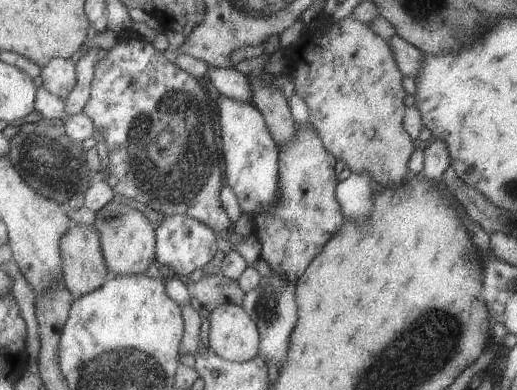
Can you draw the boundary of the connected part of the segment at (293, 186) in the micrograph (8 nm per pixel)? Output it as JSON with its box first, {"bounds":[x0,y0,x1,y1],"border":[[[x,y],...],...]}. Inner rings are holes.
{"bounds":[254,123,344,283],"border":[[[311,123],[297,125],[296,137],[292,143],[279,146],[278,183],[280,197],[274,201],[274,207],[268,213],[254,216],[254,236],[263,244],[262,257],[270,265],[271,271],[282,273],[287,281],[296,283],[298,278],[308,269],[310,262],[324,249],[324,246],[344,223],[344,215],[340,203],[336,201],[335,165],[337,159],[324,147],[322,139]]]}

